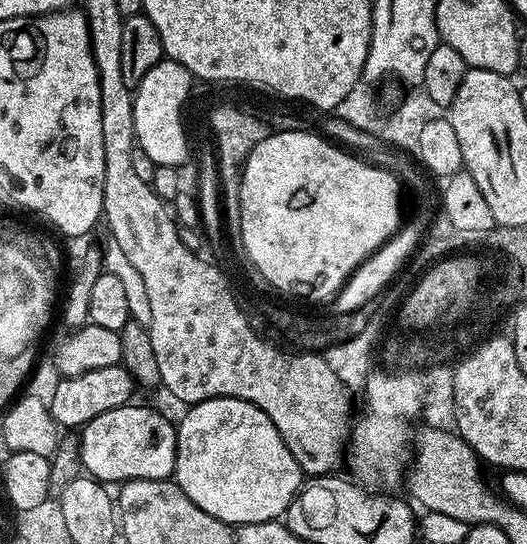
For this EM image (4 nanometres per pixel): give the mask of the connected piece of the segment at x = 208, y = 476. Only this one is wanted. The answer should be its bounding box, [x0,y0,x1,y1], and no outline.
[175,396,305,524]

